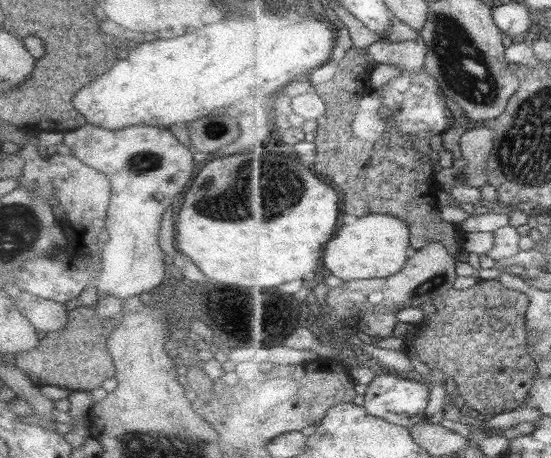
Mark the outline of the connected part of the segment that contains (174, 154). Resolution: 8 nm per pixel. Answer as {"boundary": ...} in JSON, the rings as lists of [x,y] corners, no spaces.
{"boundary":[[[91,124],[79,126],[75,130],[65,132],[63,144],[71,148],[77,159],[85,165],[101,171],[110,181],[112,196],[107,210],[106,230],[109,240],[102,244],[103,270],[99,272],[97,291],[99,295],[115,295],[121,299],[135,295],[147,296],[157,289],[161,279],[165,277],[163,257],[165,253],[160,247],[159,232],[163,213],[173,204],[173,197],[177,197],[191,179],[195,169],[193,154],[181,142],[169,127],[133,125],[120,130],[107,130]]]}

